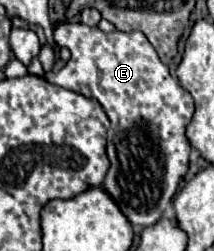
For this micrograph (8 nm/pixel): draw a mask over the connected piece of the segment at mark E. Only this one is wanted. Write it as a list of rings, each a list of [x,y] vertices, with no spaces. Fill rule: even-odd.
[[[59,23],[55,29],[55,41],[59,47],[67,47],[71,51],[71,59],[59,73],[49,71],[44,78],[53,85],[97,99],[111,121],[107,135],[107,155],[111,167],[103,181],[103,189],[107,191],[107,195],[111,195],[111,199],[117,203],[131,225],[155,225],[167,211],[167,205],[173,201],[179,179],[183,179],[189,169],[191,143],[185,135],[185,129],[195,113],[191,93],[185,91],[169,73],[169,67],[159,59],[153,45],[141,31],[103,33],[99,27],[87,27],[81,23]]]

